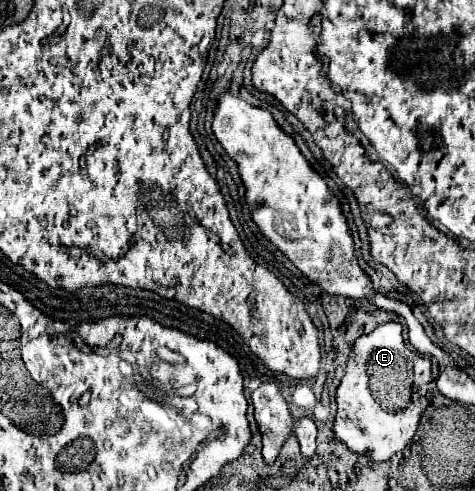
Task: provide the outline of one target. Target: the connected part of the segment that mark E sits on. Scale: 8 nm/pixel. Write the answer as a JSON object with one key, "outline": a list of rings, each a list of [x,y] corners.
{"outline":[[[386,323],[376,327],[372,333],[362,335],[356,339],[344,377],[336,389],[336,419],[334,419],[334,435],[352,451],[358,455],[366,455],[372,461],[388,461],[394,453],[402,451],[408,441],[414,437],[420,415],[428,405],[426,391],[430,383],[430,359],[410,351],[402,339],[402,325],[400,323]]]}

